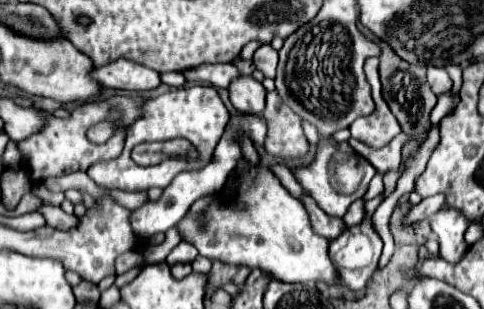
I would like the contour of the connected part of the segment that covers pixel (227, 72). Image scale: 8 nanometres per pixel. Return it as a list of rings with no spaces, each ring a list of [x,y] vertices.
[[[226,62],[226,64],[202,64],[196,68],[184,70],[186,80],[206,80],[216,88],[228,88],[230,80],[238,74],[240,72],[230,62]]]

